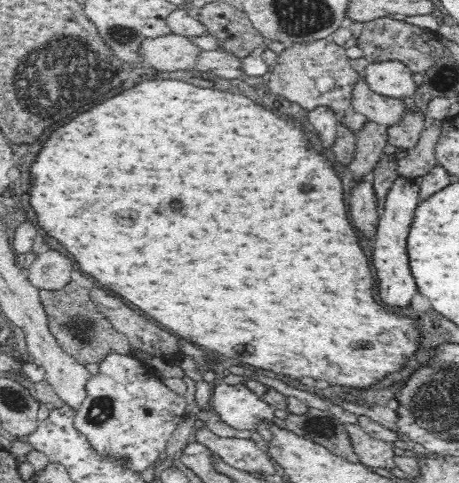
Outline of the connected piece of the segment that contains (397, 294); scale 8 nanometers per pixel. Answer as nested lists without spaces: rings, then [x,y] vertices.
[[[399,176],[391,189],[386,193],[383,211],[379,215],[379,224],[374,237],[374,269],[378,275],[378,297],[382,303],[390,307],[406,307],[410,299],[416,293],[416,283],[408,267],[408,255],[406,255],[406,237],[410,223],[414,220],[415,210],[420,202],[420,186],[414,180]]]

